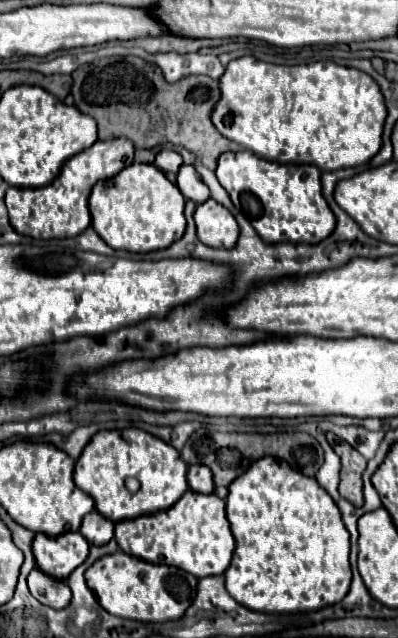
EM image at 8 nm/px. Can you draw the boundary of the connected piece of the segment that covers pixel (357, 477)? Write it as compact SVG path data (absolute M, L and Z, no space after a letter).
M328 433L328 441L332 449L342 459L342 471L340 471L340 495L354 503L354 507L362 507L362 473L366 469L366 459L346 441L338 439L334 433Z

